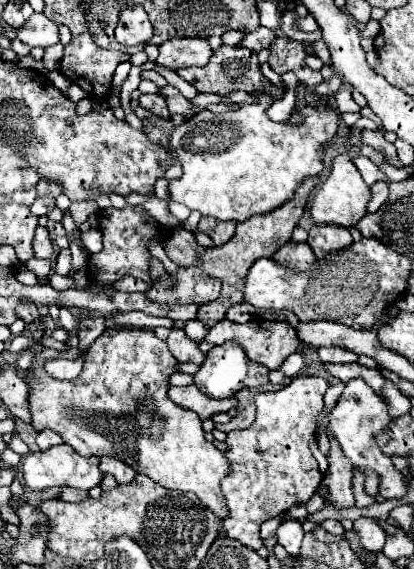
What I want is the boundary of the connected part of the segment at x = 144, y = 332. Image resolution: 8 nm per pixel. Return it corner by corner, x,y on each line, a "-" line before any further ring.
106,329
90,347
86,353
86,361
82,367
82,373
72,381
58,381
50,377
44,371
44,363
54,357
68,357
76,359
76,349
70,351
56,351
56,349
44,349
38,353
36,361
32,363
34,371
34,383
28,383
30,387
30,411
32,411
32,427
36,431
42,431
46,427
60,431
64,443
74,447
84,457
96,455
114,455
128,463
136,473
144,473
146,477
154,479
156,483
162,483
170,489
180,491
192,491
198,495
198,499
204,503
204,507
210,507
220,519
226,517
226,501
220,491
220,479
226,477
230,471
230,465
222,451
218,451
212,443
204,439
202,421
192,411
186,411
174,403
170,403
166,391
168,383
166,379
176,371
176,359
170,355
166,343
158,339
148,329

